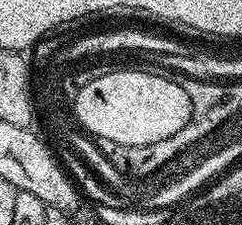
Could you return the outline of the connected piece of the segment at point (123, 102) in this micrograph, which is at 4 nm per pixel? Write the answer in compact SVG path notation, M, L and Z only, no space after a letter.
M113 69L110 73L89 77L87 85L80 87L71 113L81 129L93 139L111 139L119 145L121 137L162 137L168 142L165 133L176 138L177 134L173 129L181 133L189 123L187 115L191 113L191 100L186 91L168 76L160 77L159 74L148 73L145 69Z

